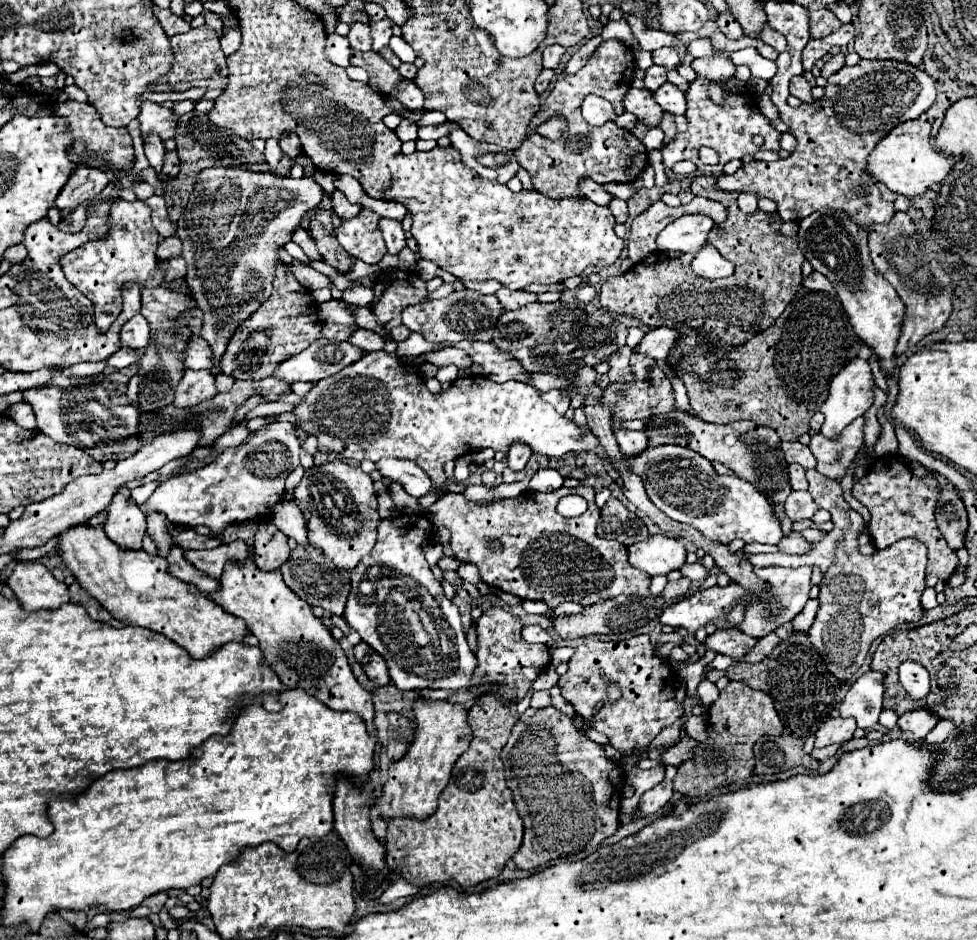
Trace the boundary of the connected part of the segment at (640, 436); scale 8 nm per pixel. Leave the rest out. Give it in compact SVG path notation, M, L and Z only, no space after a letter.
M612 416L612 432L616 436L616 442L620 446L620 450L626 456L636 456L638 452L642 452L648 446L648 436L644 432L634 432L634 430L626 430L622 426L620 418Z

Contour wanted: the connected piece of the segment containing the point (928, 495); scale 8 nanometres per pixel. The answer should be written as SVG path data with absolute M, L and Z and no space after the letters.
M900 454L876 458L870 470L854 484L852 494L872 514L868 532L878 550L884 550L902 538L916 538L926 544L928 548L926 586L936 586L938 582L946 582L956 572L956 566L958 566L956 552L944 542L944 536L940 534L936 526L934 514L936 514L936 502L938 502L938 492L940 492L938 480L932 474L924 478L914 476L910 468L906 466L906 462L902 460L904 458Z

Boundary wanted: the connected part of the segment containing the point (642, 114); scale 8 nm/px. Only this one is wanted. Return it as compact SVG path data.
M630 88L624 98L624 106L628 112L632 112L638 118L638 122L644 122L650 128L658 126L662 120L662 110L656 104L656 100L652 98L650 90Z

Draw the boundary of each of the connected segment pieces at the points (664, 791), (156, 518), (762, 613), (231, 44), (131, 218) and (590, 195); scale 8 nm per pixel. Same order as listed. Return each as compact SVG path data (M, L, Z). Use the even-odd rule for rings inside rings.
M662 780L658 786L654 786L652 790L648 790L642 800L640 800L640 816L648 816L658 812L660 808L664 808L668 804L668 800L674 796L674 786L672 780Z
M148 512L146 520L148 520L148 534L158 544L160 556L168 556L168 552L172 548L172 538L170 538L170 534L166 530L166 518L164 518L164 514L160 514L160 512Z
M768 566L768 568L754 568L754 574L768 582L770 588L768 592L760 592L760 594L750 594L752 598L752 606L748 606L748 614L744 616L744 622L740 622L740 630L752 638L762 638L770 632L774 632L776 628L784 626L786 622L790 622L798 612L802 612L802 608L808 602L808 594L810 594L810 576L812 576L812 568L810 566L800 566L800 568L778 568L778 566Z
M238 28L226 30L224 36L222 36L222 50L224 50L224 54L226 56L234 54L240 48L240 42L242 42L242 36L240 36L240 30Z
M142 200L114 202L110 220L112 232L108 238L88 242L62 258L62 268L68 282L72 282L94 304L96 308L94 322L100 332L106 332L122 312L122 284L126 282L144 284L158 264L156 258L158 232L150 220L150 208Z
M586 178L586 180L580 182L580 190L582 190L582 194L584 194L588 200L592 200L594 204L602 204L602 206L610 206L610 202L612 202L612 198L614 198L610 192L606 192L600 184L596 184L596 182L590 180L590 178Z

